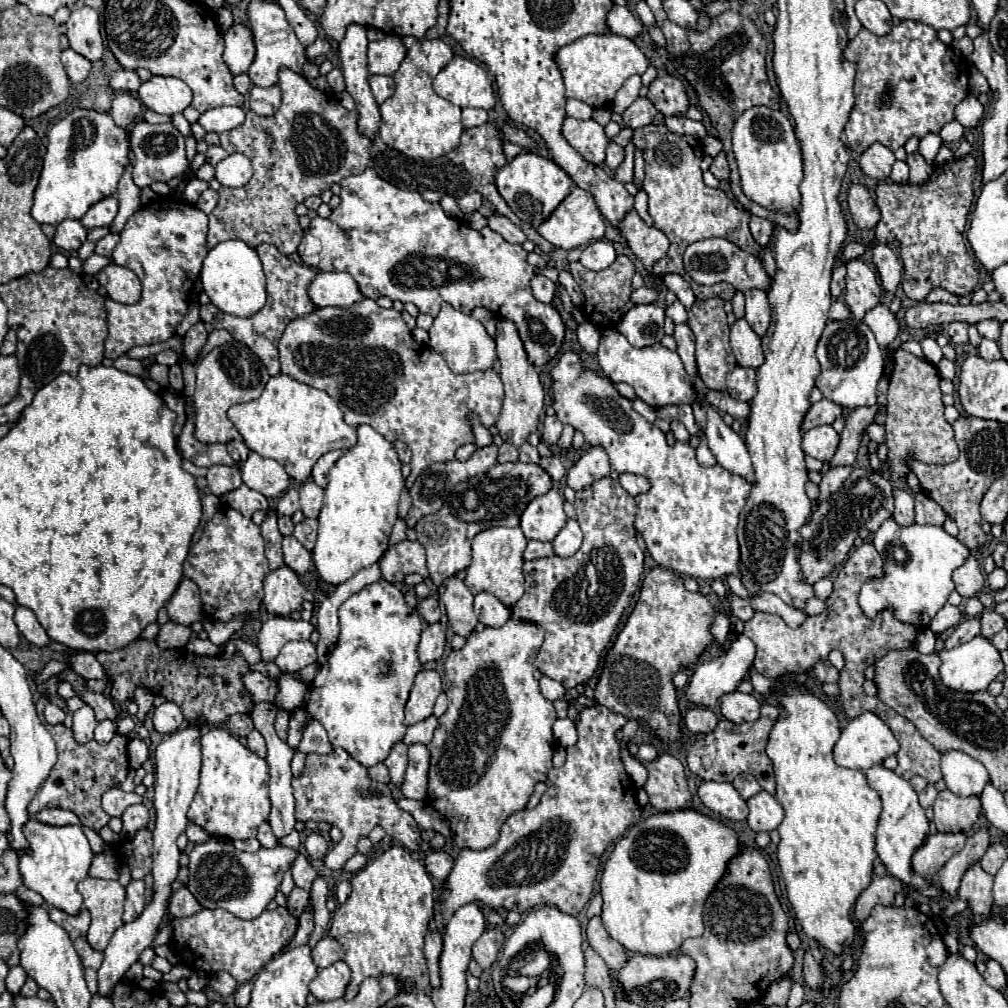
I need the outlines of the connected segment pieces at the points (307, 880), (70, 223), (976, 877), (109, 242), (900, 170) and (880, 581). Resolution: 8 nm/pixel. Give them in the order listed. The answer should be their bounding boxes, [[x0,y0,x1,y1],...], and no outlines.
[[293,852,317,890],[53,220,87,250],[959,864,993,918],[95,234,119,256],[891,160,909,184],[859,518,969,628]]

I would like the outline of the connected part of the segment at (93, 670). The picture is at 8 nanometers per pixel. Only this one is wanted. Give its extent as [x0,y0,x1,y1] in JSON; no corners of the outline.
[69,652,109,680]

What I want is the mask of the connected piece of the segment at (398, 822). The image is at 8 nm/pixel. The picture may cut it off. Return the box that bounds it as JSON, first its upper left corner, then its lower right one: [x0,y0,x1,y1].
[293,748,421,870]

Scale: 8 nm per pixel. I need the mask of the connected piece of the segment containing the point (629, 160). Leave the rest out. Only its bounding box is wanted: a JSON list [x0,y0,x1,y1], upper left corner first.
[615,142,635,184]

